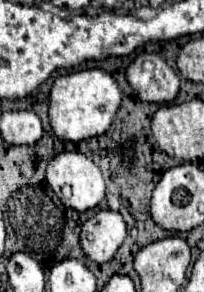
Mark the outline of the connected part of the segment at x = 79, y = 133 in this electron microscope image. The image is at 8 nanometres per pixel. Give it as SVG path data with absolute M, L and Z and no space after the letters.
M82 69L68 75L62 75L54 81L54 87L50 91L50 125L52 131L64 139L64 141L82 141L90 137L98 137L108 131L112 125L116 111L120 109L122 101L122 89L116 83L116 79L102 71L102 69Z

